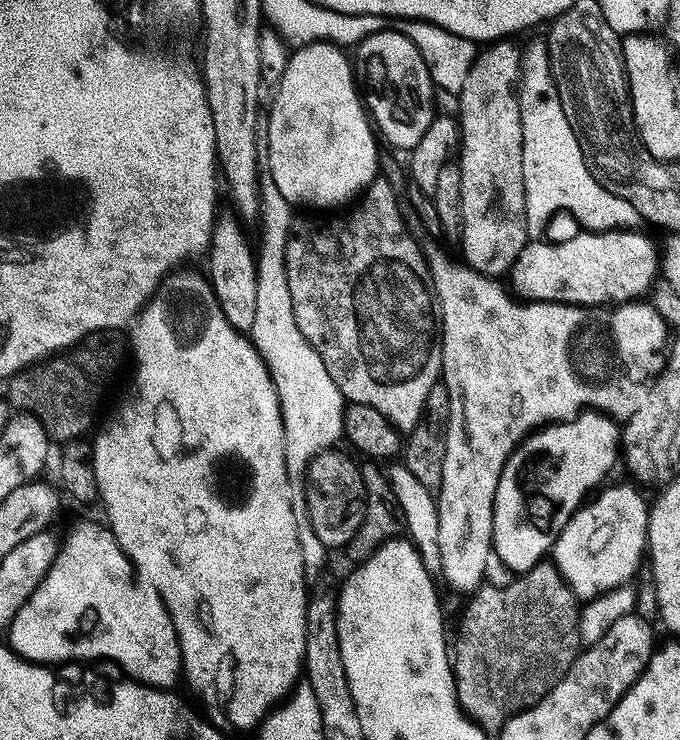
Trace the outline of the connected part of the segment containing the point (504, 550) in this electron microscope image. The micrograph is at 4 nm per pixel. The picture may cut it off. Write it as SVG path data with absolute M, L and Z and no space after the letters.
M591 410L581 412L575 420L565 420L562 424L549 424L548 427L533 432L528 439L523 440L516 448L515 454L506 462L504 473L498 482L494 526L490 529L490 536L496 543L495 556L502 558L506 566L515 574L523 574L529 572L531 568L537 568L547 557L544 555L547 552L549 555L555 549L556 539L572 517L605 483L603 480L611 474L616 460L618 464L621 452L621 425L611 416Z

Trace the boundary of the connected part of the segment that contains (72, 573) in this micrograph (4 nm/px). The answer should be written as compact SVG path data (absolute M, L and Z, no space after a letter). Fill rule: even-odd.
M103 523L100 524L80 524L68 537L63 537L60 553L50 574L42 586L34 590L34 598L22 606L22 614L14 618L10 629L10 647L24 660L45 666L116 660L121 668L119 671L127 679L144 684L147 688L175 689L175 684L181 683L184 674L184 659L178 630L164 605L164 599L149 580L140 577L111 531Z

